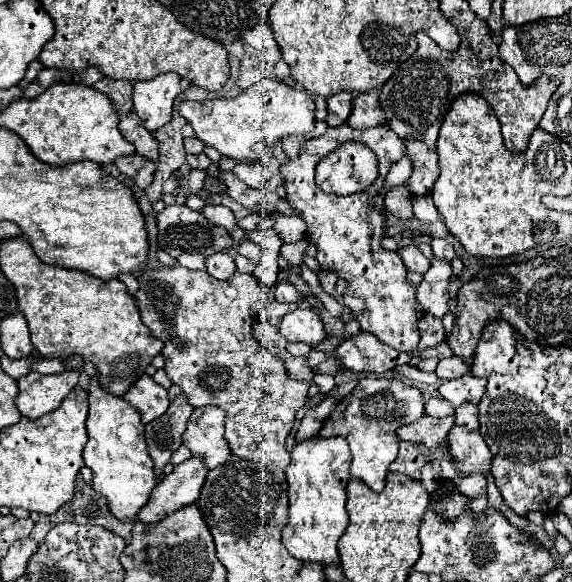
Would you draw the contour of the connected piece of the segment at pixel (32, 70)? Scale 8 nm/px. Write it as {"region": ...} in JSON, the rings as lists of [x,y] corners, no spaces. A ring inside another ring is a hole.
{"region":[[[39,60],[31,62],[27,68],[24,78],[21,80],[18,86],[22,90],[24,90],[26,86],[28,86],[28,84],[30,84],[30,82],[32,82],[36,78],[36,76],[38,75],[40,70],[42,70],[42,68],[43,65]]]}

